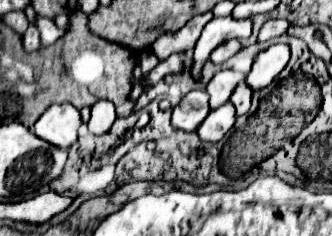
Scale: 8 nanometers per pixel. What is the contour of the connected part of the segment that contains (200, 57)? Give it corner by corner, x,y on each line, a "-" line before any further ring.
232,17
212,19
212,21
204,27
204,31
202,31
198,43
196,43
194,61
192,61
192,69
190,69
192,77
194,77
194,79
200,79
204,63
208,61
210,53
212,53
220,43
224,43
224,41
228,41
228,39
234,39
234,37
236,37
236,39
244,39
244,37
248,37
250,33
252,33
252,21
250,21
250,19
244,19
244,21
236,21
236,19
232,19

